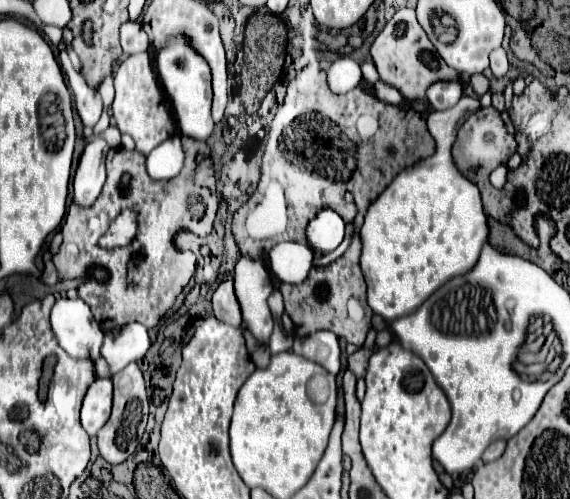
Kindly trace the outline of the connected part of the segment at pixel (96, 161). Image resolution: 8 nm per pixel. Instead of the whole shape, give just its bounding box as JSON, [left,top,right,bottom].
[72,141,108,207]

